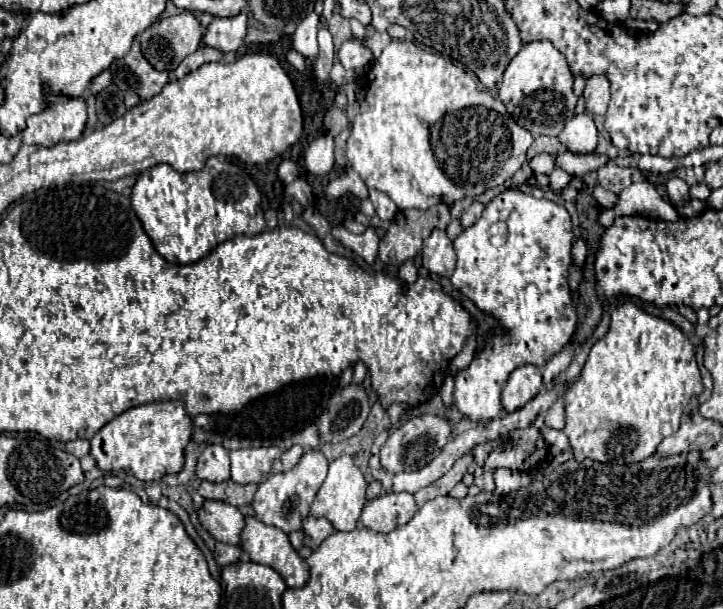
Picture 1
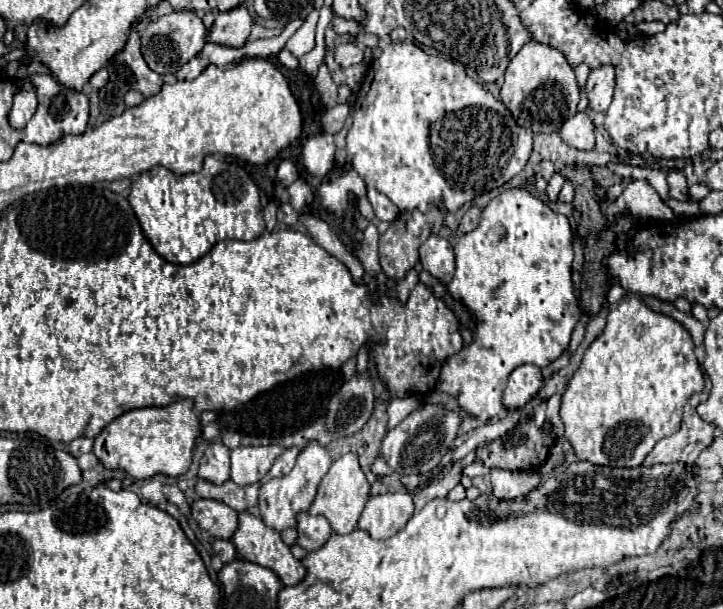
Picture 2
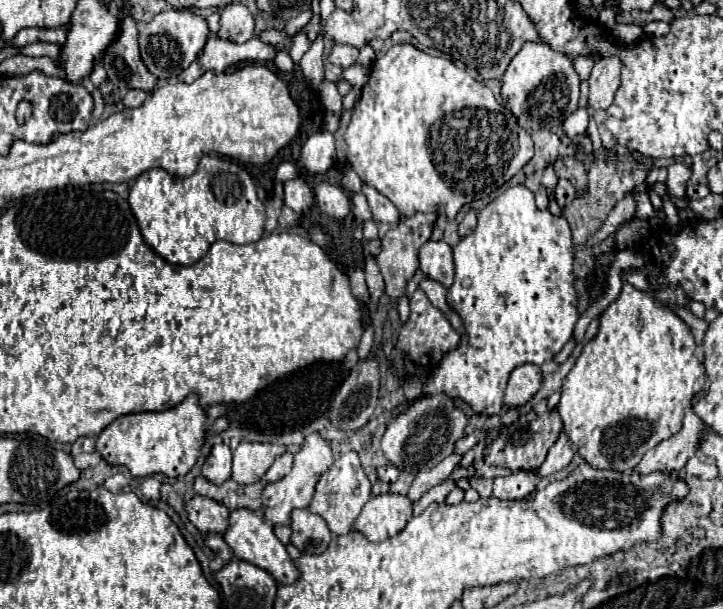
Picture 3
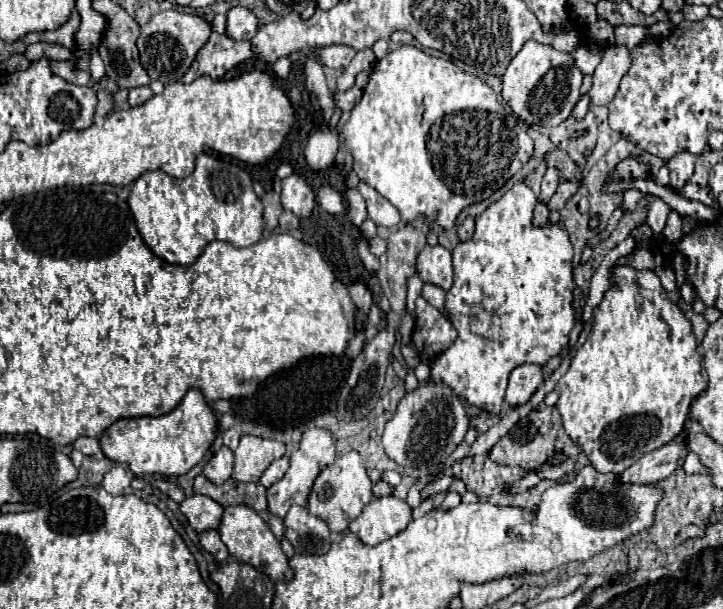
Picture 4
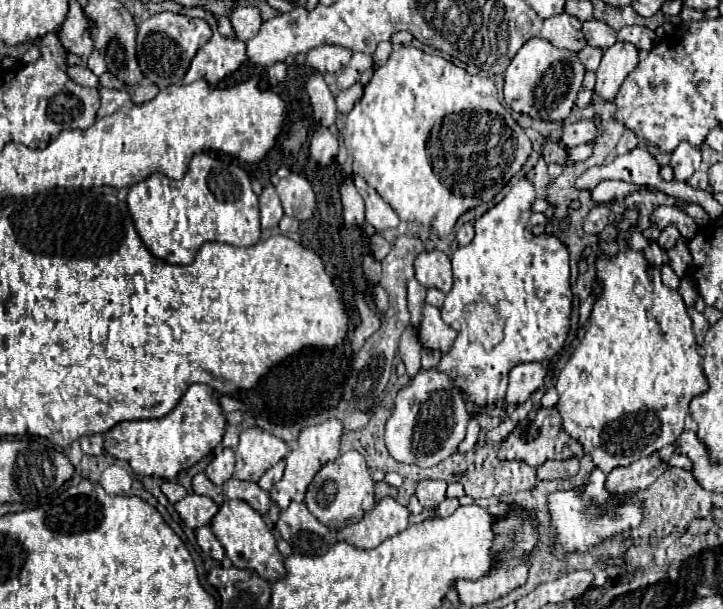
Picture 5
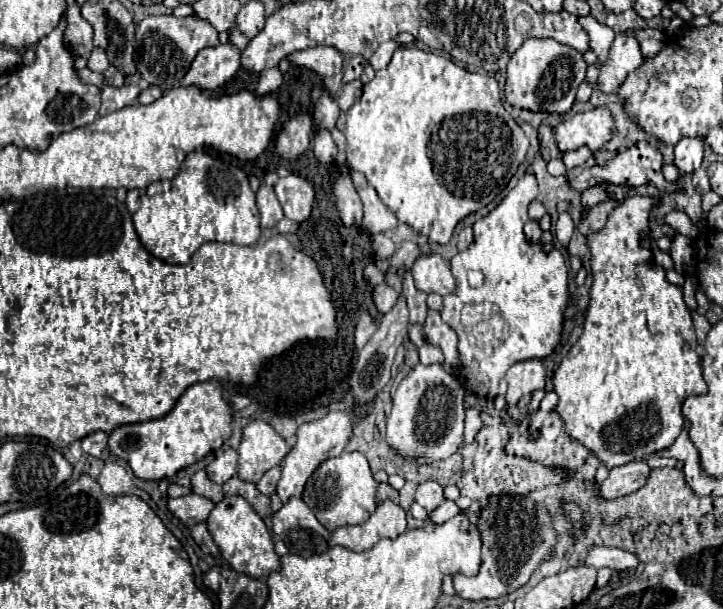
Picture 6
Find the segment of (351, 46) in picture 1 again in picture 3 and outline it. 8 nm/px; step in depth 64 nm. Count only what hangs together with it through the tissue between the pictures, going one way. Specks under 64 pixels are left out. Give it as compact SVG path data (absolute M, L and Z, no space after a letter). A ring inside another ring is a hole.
M334 44L334 48L330 50L328 60L336 66L342 68L350 68L358 58L358 50L354 46L344 46L344 44Z

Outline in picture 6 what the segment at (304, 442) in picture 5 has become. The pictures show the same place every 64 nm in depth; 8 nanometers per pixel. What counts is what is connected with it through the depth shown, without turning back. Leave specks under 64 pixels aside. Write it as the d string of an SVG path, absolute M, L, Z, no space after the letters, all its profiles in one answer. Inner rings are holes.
M338 410L338 412L328 412L324 418L316 420L316 422L308 422L308 424L300 424L298 432L296 432L296 446L286 454L284 458L284 468L282 468L282 478L278 482L278 496L282 498L282 502L286 502L290 496L302 496L304 484L306 480L312 476L312 472L316 470L316 466L328 458L340 456L342 450L346 448L346 444L352 438L352 420L348 416L348 412Z

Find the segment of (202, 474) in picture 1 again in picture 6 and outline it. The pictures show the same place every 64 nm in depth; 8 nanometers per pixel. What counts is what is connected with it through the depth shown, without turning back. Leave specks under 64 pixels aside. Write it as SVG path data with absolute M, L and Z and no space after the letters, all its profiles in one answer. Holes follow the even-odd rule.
M226 448L222 450L208 466L206 466L206 472L208 472L208 478L212 478L212 482L216 484L224 484L228 478L232 478L238 470L238 452L232 450L232 448Z

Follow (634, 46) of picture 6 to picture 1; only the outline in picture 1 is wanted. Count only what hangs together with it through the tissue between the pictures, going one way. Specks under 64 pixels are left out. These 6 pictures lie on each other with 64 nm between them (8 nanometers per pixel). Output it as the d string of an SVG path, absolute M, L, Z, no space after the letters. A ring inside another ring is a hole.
M590 76L584 88L586 110L592 114L606 114L610 102L610 80L606 76Z

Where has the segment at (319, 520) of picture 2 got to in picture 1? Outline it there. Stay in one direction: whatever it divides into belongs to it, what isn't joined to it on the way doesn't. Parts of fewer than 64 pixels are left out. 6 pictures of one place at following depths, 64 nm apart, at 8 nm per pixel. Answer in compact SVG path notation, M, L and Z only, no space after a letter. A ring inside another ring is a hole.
M304 518L302 522L302 532L304 532L304 546L316 550L332 532L332 524L326 518Z

